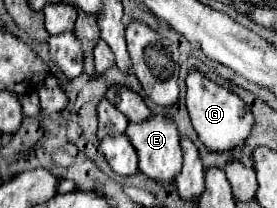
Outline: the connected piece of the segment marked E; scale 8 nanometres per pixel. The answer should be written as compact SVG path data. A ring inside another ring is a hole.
M151 115L149 119L141 121L141 123L133 123L129 121L125 135L129 137L131 145L135 147L137 155L139 155L139 169L149 177L149 179L157 179L157 181L173 181L175 173L181 169L181 147L179 147L179 133L177 133L177 125L171 117L165 115Z

